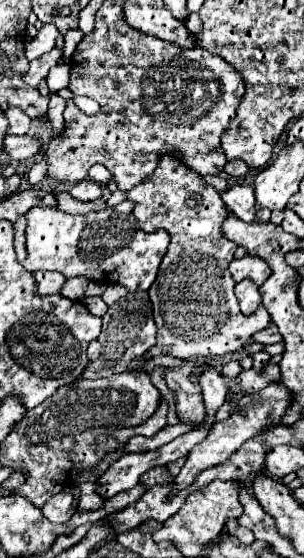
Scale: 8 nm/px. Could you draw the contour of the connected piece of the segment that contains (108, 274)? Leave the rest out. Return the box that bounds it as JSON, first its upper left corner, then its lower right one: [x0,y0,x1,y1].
[22,207,170,291]

